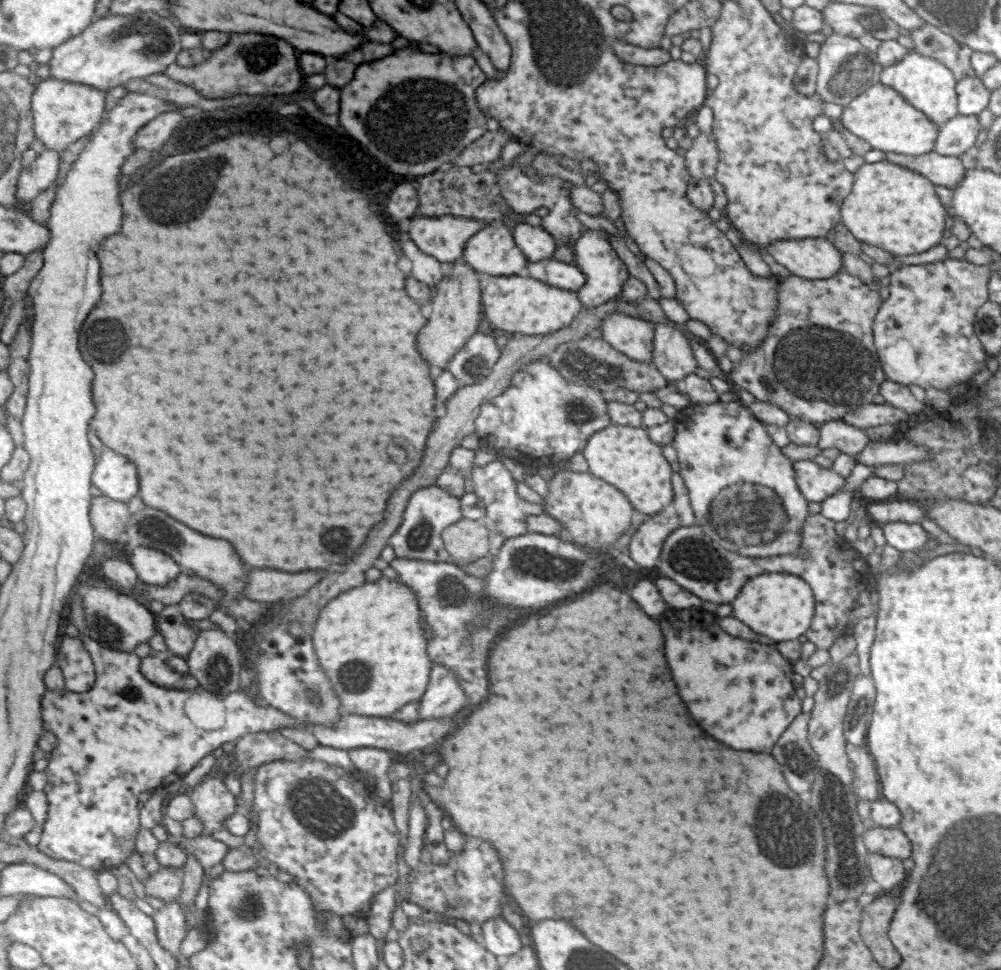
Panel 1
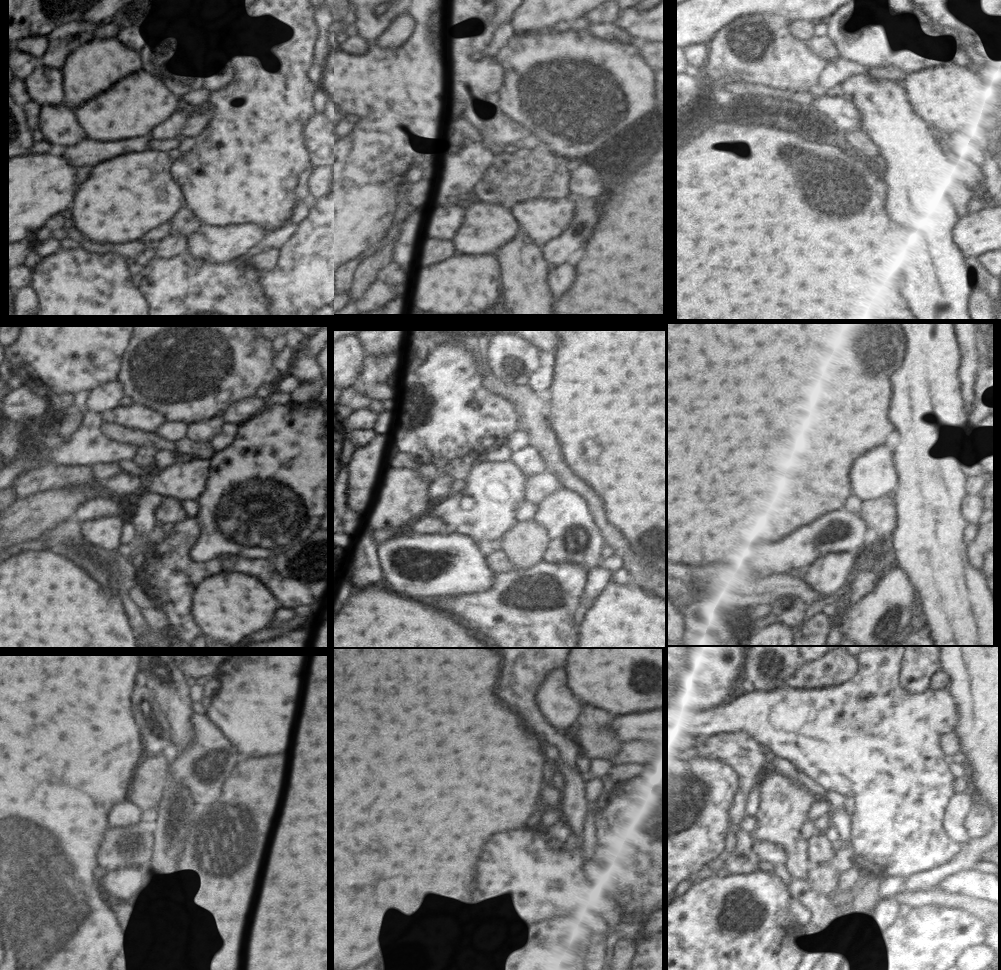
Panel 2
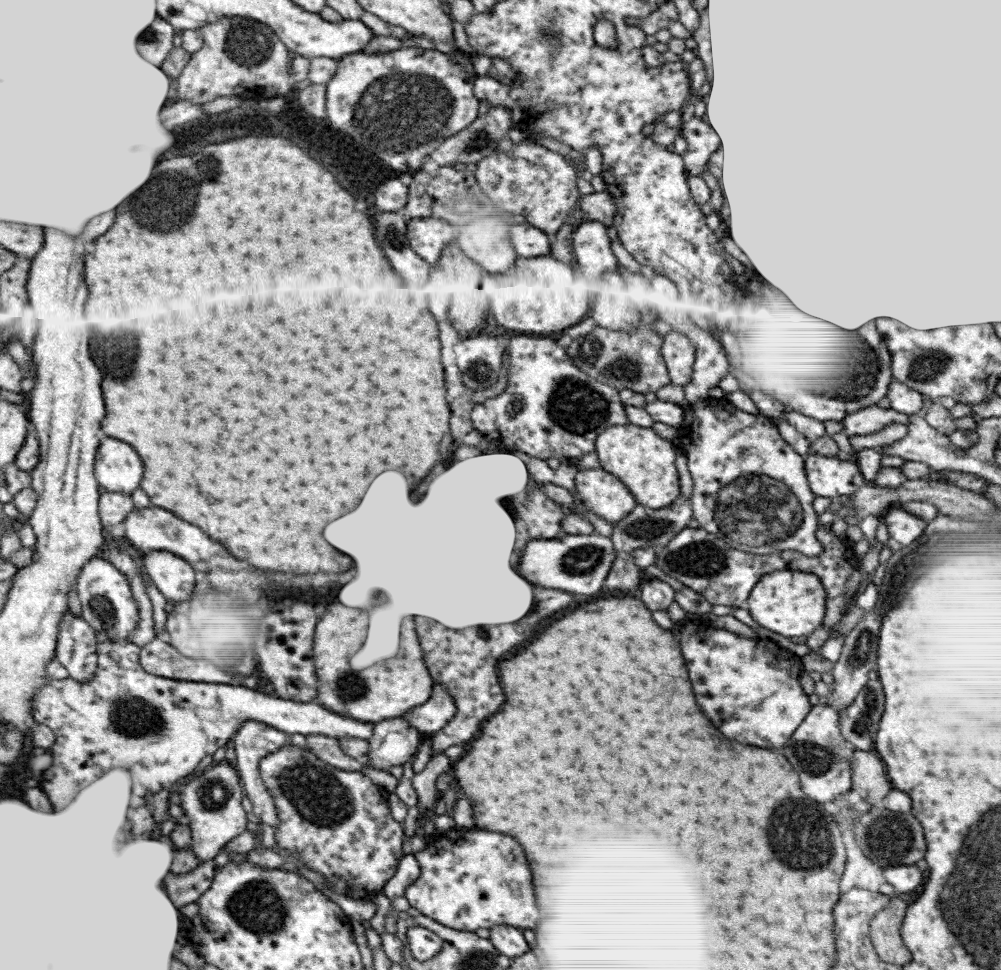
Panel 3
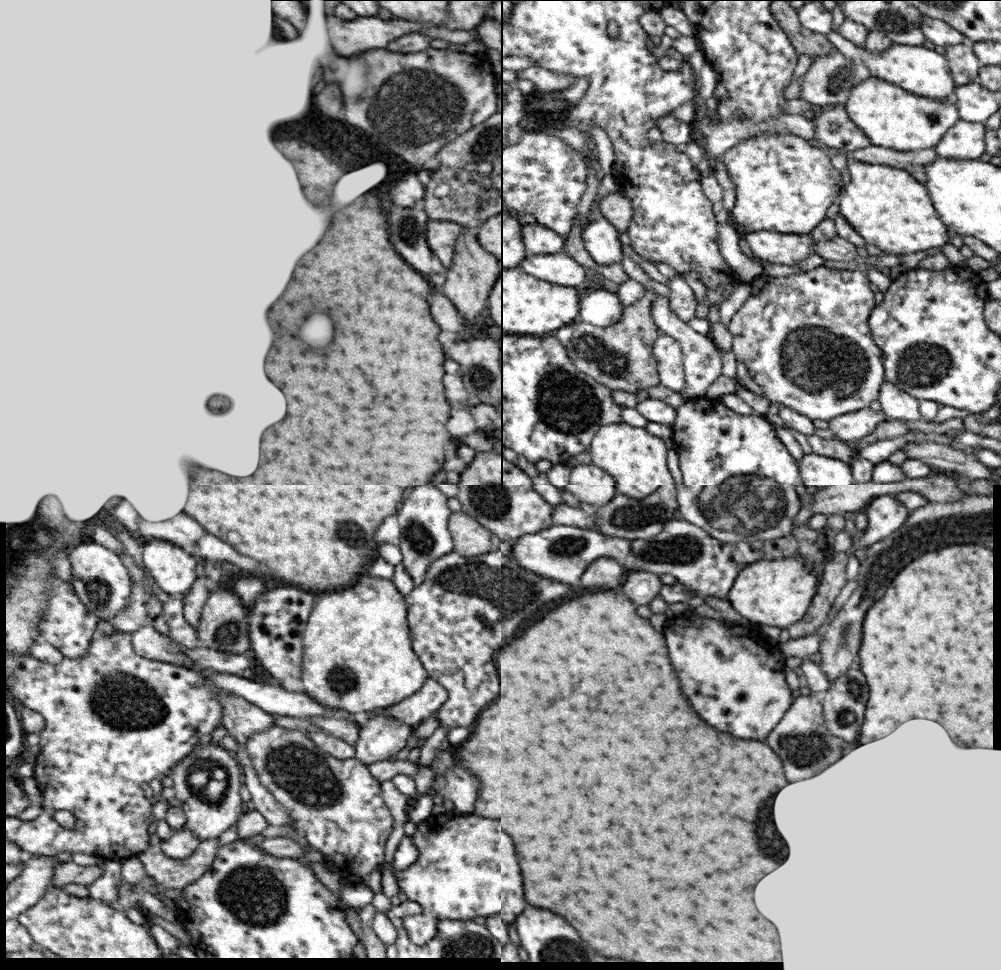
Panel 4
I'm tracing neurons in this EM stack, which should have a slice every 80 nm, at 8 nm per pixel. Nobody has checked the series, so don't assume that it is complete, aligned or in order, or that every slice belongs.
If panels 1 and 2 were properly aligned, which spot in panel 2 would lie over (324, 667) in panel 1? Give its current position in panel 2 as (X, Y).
(673, 661)

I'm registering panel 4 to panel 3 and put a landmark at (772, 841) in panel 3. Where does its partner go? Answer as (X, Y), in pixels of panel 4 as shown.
(755, 832)

